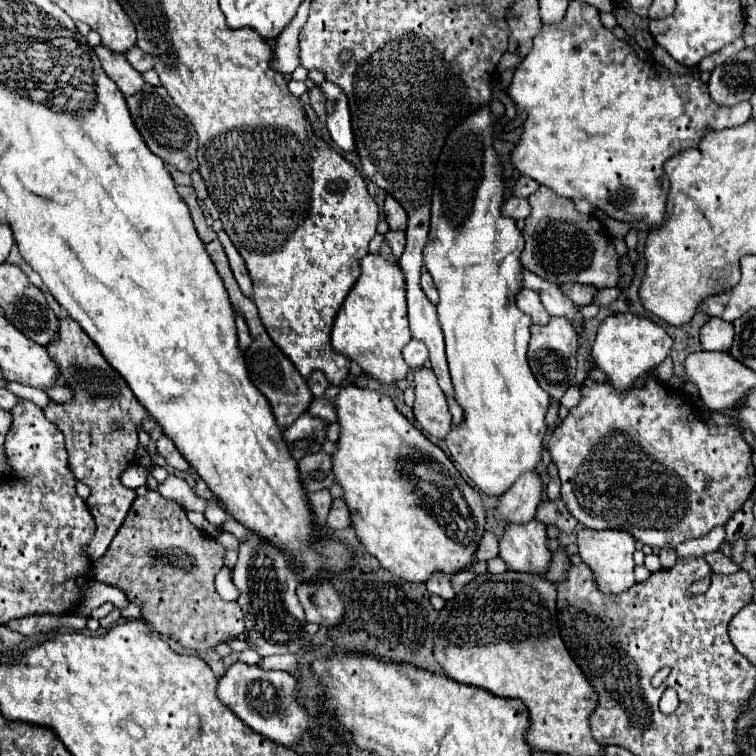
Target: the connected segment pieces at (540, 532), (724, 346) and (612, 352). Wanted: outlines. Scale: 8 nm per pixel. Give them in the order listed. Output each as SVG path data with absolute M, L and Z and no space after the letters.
M529 521L527 525L509 525L499 541L499 555L509 571L545 577L551 567L545 525Z
M711 317L703 327L701 327L701 345L705 351L729 351L733 343L733 325Z
M619 313L607 317L595 337L595 343L591 347L591 357L595 361L595 367L607 375L607 383L611 383L619 393L633 389L635 381L643 375L647 375L653 367L657 367L671 349L671 337L665 333L665 329L645 317L637 317L631 313Z

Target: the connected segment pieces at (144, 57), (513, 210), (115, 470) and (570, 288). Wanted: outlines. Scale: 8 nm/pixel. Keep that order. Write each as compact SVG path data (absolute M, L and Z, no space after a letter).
M131 47L131 49L127 49L125 51L125 59L139 71L139 73L143 73L143 71L149 71L151 67L153 67L153 59L151 59L151 55L147 55L147 53L143 53L141 49L137 49L137 47Z
M511 197L503 203L501 207L501 213L505 213L505 217L511 217L511 219L525 219L529 215L529 203L527 199L521 199L521 197Z
M71 317L59 319L57 337L49 345L45 345L45 349L63 375L65 385L73 391L73 399L69 403L51 401L43 409L43 413L65 435L69 469L73 471L73 477L91 489L87 507L95 519L97 531L87 547L87 553L89 561L95 563L107 551L133 499L137 497L135 489L127 489L121 483L121 475L127 467L137 463L137 429L143 425L143 419L147 419L149 413L137 401L125 379L107 363L97 345Z
M567 283L567 285L561 285L561 291L563 295L573 301L577 307L581 305L591 305L593 301L593 295L595 295L595 287L591 285L577 285L577 283Z

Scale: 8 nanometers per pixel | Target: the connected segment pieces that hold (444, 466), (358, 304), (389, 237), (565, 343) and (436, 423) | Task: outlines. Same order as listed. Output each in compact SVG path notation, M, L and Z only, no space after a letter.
M345 385L345 387L341 387L341 391L335 399L335 413L337 413L337 421L341 425L341 431L339 431L339 439L335 443L335 453L333 453L333 475L335 475L335 481L343 489L343 501L347 501L349 513L351 513L351 527L355 529L355 535L361 541L361 545L365 547L365 551L369 555L373 555L381 563L383 569L391 571L399 579L413 581L413 583L425 583L433 571L451 575L459 569L463 569L465 565L471 565L473 553L477 551L479 539L485 531L485 507L483 507L479 493L467 485L467 481L461 477L461 473L451 463L451 459L435 443L431 443L417 427L413 427L405 415L401 415L397 411L393 399L389 395L383 395L383 393L377 393L371 389L361 389L357 385Z
M367 255L361 259L361 277L357 285L349 291L341 311L335 317L335 325L331 331L331 345L337 353L349 357L355 361L365 375L371 379L377 379L381 385L391 385L395 381L405 379L409 367L405 365L401 357L401 349L411 341L409 333L409 323L407 323L407 305L405 305L405 277L401 273L401 267L395 263L385 261L383 257L377 255Z
M387 231L385 241L389 243L393 255L399 259L401 253L403 253L403 249L405 249L405 233L401 233L401 231Z
M551 317L547 325L531 325L531 341L527 355L529 367L539 385L555 399L561 399L567 387L573 383L577 367L577 347L579 347L579 333L567 317Z
M429 367L415 371L415 405L413 413L425 433L445 439L451 429L451 413L445 393L437 385L437 377Z

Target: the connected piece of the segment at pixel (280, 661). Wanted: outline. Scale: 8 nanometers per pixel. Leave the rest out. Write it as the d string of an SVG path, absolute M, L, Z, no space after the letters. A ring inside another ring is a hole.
M271 655L271 657L263 657L261 663L257 665L261 669L281 669L281 671L295 675L297 663L299 663L299 655Z

